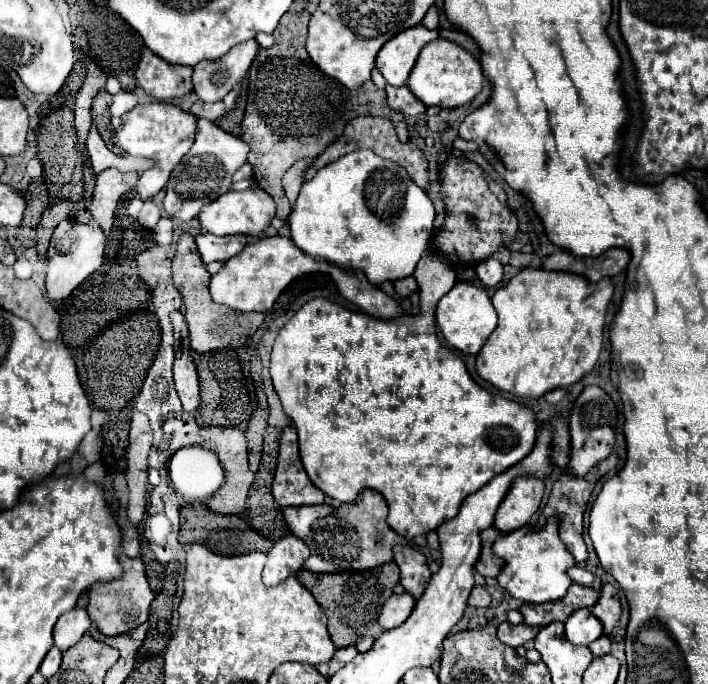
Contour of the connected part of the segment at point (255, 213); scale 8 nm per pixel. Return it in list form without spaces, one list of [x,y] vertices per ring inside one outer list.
[[[247,189],[247,191],[227,191],[221,197],[217,197],[215,201],[211,201],[209,205],[205,205],[199,211],[199,223],[203,227],[203,231],[213,233],[213,235],[235,235],[235,233],[243,233],[243,235],[261,235],[263,229],[271,223],[273,217],[276,216],[276,205],[273,199],[263,191],[263,189]]]

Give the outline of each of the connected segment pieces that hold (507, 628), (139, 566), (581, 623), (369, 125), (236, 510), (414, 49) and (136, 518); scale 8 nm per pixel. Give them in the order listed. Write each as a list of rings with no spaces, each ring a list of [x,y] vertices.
[[[507,621],[499,625],[499,631],[497,631],[497,637],[501,643],[509,645],[509,647],[519,647],[519,645],[525,645],[527,641],[533,641],[539,633],[539,627],[531,627],[531,625],[509,625]]]
[[[119,555],[119,561],[123,565],[123,577],[111,583],[97,583],[89,589],[89,617],[91,621],[97,625],[97,629],[107,635],[107,637],[115,637],[115,635],[123,635],[123,633],[131,633],[131,629],[137,629],[141,623],[147,621],[149,617],[149,605],[155,599],[153,591],[149,589],[147,577],[145,577],[145,567],[141,559],[129,559],[127,555]]]
[[[577,609],[565,621],[565,637],[573,645],[589,645],[601,635],[603,635],[603,625],[595,615],[589,613],[589,609]]]
[[[355,117],[355,119],[351,119],[351,121],[347,123],[343,135],[341,135],[335,143],[331,143],[331,145],[317,157],[317,161],[307,169],[307,173],[305,173],[305,177],[303,177],[303,183],[311,181],[311,177],[313,177],[321,167],[325,167],[325,165],[337,161],[341,155],[353,153],[353,151],[357,151],[357,149],[371,149],[371,151],[377,153],[379,157],[389,159],[389,161],[401,165],[401,167],[409,173],[409,177],[411,177],[425,193],[429,191],[429,161],[427,161],[425,153],[423,153],[417,145],[413,145],[413,143],[401,143],[399,137],[397,137],[397,131],[395,131],[393,121],[389,121],[389,119],[385,119],[385,117]]]
[[[205,427],[205,429],[201,429],[201,437],[209,445],[209,449],[219,457],[221,467],[225,471],[225,483],[209,499],[207,507],[211,511],[223,513],[223,515],[239,515],[239,513],[243,513],[249,487],[251,487],[251,483],[255,479],[255,473],[247,465],[247,437],[245,437],[245,433],[241,429],[235,429],[235,427]]]
[[[417,25],[389,39],[377,55],[377,69],[385,81],[389,85],[405,85],[421,49],[437,37],[439,28],[431,31],[425,25]]]
[[[135,413],[131,419],[129,431],[129,449],[127,449],[127,483],[129,483],[129,509],[127,517],[133,525],[139,525],[145,517],[147,505],[147,457],[153,445],[153,433],[147,421],[147,415]]]

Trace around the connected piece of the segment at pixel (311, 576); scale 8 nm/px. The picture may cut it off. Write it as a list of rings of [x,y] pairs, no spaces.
[[[389,561],[381,567],[369,569],[369,571],[347,571],[347,573],[309,573],[307,569],[301,569],[295,575],[319,601],[323,611],[329,617],[329,633],[335,647],[349,647],[357,645],[367,629],[377,621],[379,609],[387,601],[387,597],[393,595],[393,587],[399,583],[399,569],[395,561]]]

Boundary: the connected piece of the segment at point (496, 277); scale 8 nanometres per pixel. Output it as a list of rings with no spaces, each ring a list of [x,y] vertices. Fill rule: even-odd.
[[[489,257],[487,261],[475,265],[475,273],[485,287],[497,287],[503,279],[503,265],[495,257]]]

